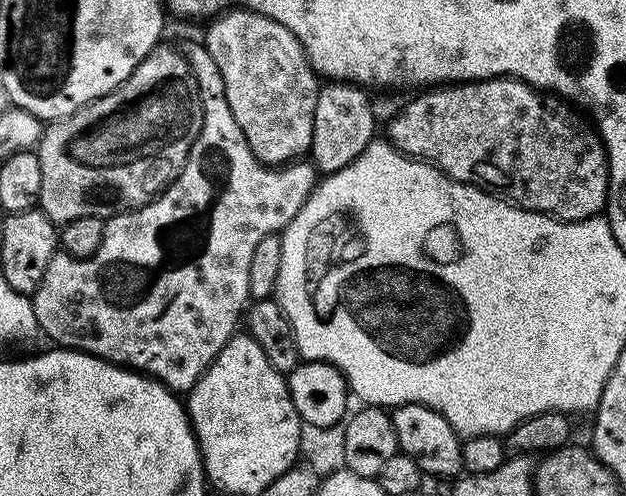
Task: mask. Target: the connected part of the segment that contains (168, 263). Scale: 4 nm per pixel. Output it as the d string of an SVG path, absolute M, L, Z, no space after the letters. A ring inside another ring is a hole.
M187 41L181 45L183 57L189 63L193 79L197 83L199 92L199 102L203 112L203 122L201 131L189 151L189 159L185 159L185 167L181 175L164 189L154 201L147 205L142 205L140 209L133 209L129 213L117 213L110 218L103 226L103 238L101 247L91 257L74 257L62 251L56 251L53 259L49 259L49 267L45 267L45 275L41 283L36 287L31 297L31 306L35 312L35 318L39 324L38 332L44 333L47 337L52 337L56 346L64 349L78 349L80 353L91 353L94 357L101 357L105 361L112 361L115 365L121 365L129 369L134 369L136 373L145 373L149 377L154 377L161 384L171 390L176 395L186 395L191 392L192 387L201 379L203 372L213 363L213 359L229 343L229 339L235 336L241 325L241 318L249 305L251 292L249 291L249 262L253 259L253 251L257 248L257 243L265 239L265 235L279 233L286 229L287 225L301 211L304 203L311 198L311 193L317 184L317 170L310 160L296 159L288 164L282 164L278 168L265 165L259 161L257 155L250 149L245 135L242 134L241 127L237 125L233 113L229 109L229 102L225 95L225 84L221 77L220 68L217 67L216 60L213 59L206 49L204 42ZM199 265L207 265L207 273L199 273ZM101 267L115 267L113 275L103 273Z

